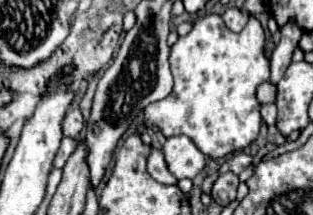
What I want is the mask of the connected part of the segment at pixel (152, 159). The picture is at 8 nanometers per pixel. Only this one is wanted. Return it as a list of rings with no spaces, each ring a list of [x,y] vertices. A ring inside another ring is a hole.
[[[152,147],[152,149],[150,149],[146,169],[148,169],[148,173],[150,173],[158,183],[164,183],[164,185],[174,185],[174,183],[178,183],[178,181],[176,181],[176,177],[168,171],[162,151],[160,151],[160,149],[156,149],[156,147]]]

